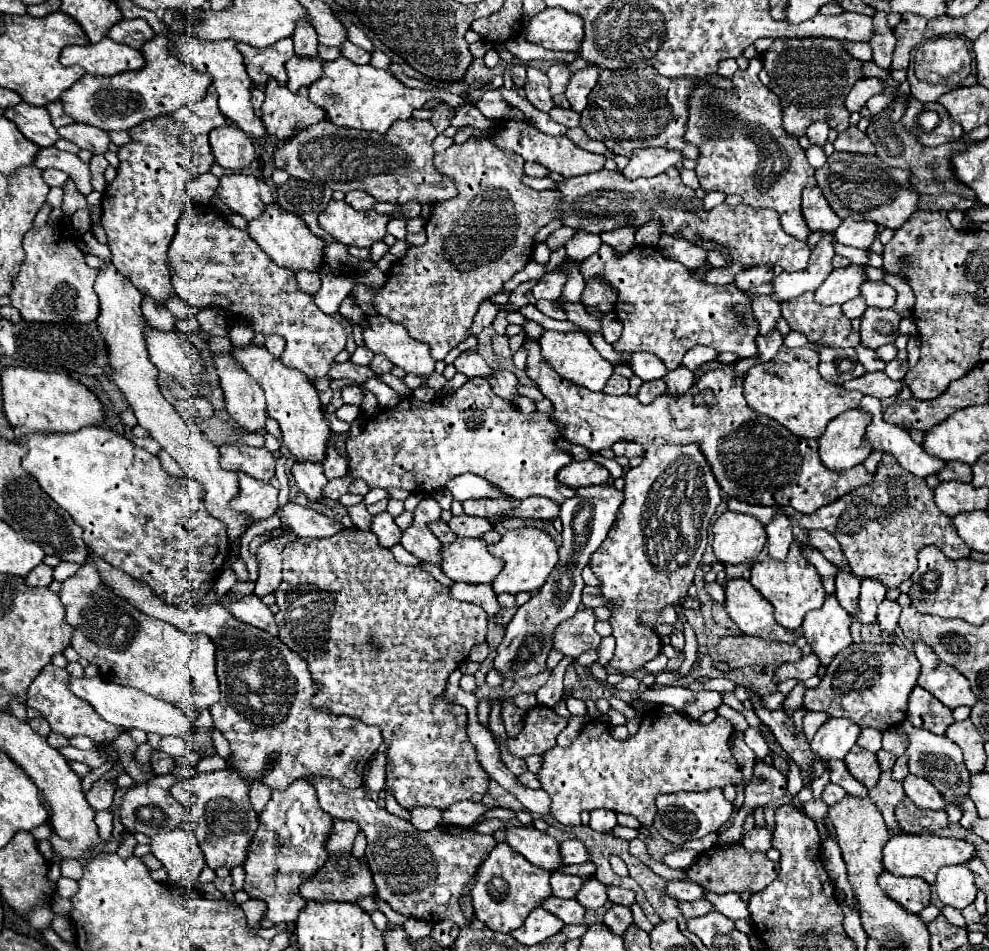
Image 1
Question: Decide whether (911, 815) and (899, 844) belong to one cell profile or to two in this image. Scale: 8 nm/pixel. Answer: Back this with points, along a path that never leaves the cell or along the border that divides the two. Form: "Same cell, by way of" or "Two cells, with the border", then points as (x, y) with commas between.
Two cells, with the border (900, 831), (904, 833), (913, 834), (922, 834), (923, 832), (933, 833)

